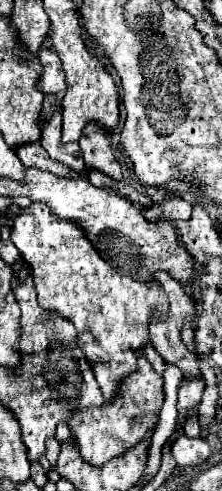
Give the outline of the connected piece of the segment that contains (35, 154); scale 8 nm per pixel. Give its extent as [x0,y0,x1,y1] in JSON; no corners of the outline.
[16,143,86,179]

